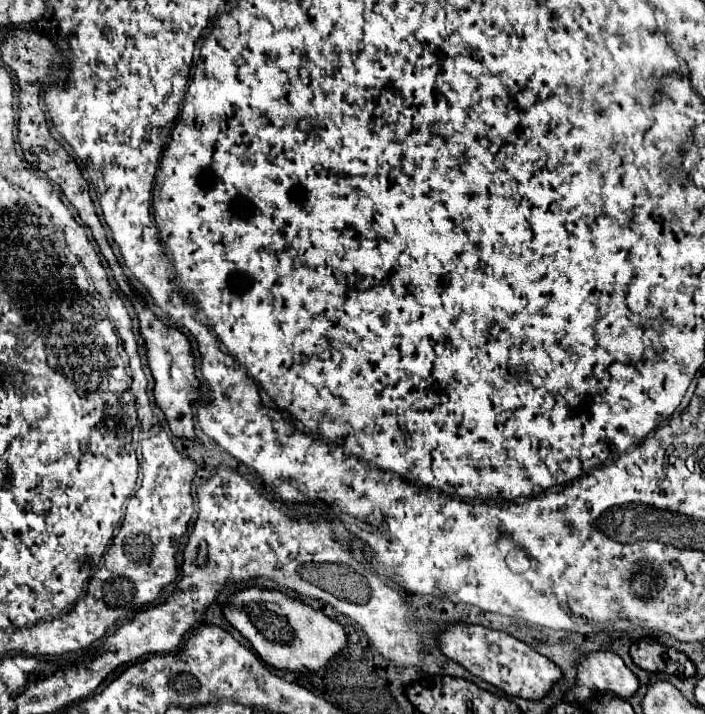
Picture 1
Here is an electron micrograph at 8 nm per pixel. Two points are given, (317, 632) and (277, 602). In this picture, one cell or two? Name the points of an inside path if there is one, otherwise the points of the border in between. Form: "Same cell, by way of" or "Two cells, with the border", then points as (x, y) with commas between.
Same cell, by way of (300, 615)

